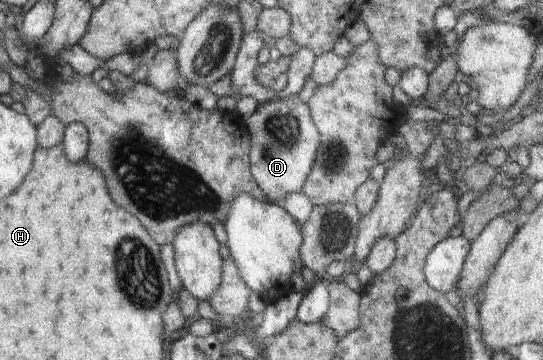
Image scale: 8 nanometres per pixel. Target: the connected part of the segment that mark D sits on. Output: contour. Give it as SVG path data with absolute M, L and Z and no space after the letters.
M297 95L278 97L259 103L245 121L251 137L250 171L269 202L279 204L293 192L301 192L313 169L319 149L319 131L313 123L310 107Z

